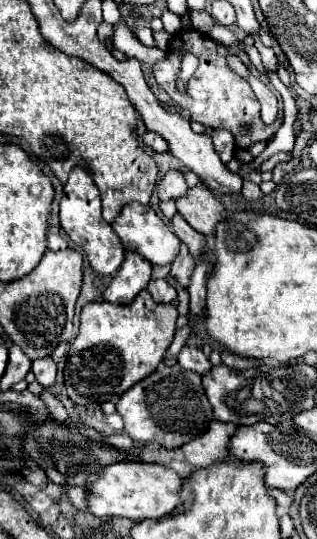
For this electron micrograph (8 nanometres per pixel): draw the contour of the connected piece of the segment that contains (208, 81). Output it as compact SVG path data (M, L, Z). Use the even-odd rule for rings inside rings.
M182 29L174 35L172 43L170 43L170 53L162 63L156 63L152 73L158 81L158 85L172 97L172 101L190 111L190 119L198 121L210 129L228 129L234 139L236 139L236 149L244 151L250 145L258 143L258 141L270 141L274 137L274 133L278 131L278 127L282 125L282 111L276 119L274 125L264 125L260 119L260 103L252 91L252 87L248 85L246 79L242 79L238 73L234 73L228 63L226 63L226 55L230 55L232 49L218 45L216 41L212 41L208 35L196 31L196 29ZM192 51L198 59L200 65L196 69L196 73L192 75L192 79L186 85L186 93L180 93L176 87L176 77L178 77L178 67L182 63L184 53ZM248 125L250 131L242 131L242 127Z

